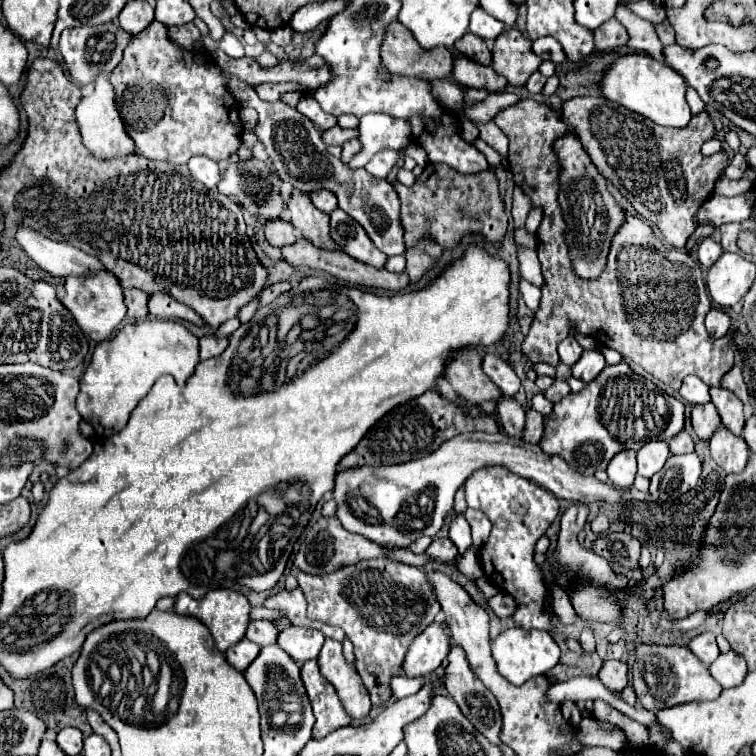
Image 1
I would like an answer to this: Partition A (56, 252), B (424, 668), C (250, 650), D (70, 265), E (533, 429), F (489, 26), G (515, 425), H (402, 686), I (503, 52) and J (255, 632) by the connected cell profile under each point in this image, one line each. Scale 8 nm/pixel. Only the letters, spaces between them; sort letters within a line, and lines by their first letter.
A D
B
C
E
F
G
H
I
J

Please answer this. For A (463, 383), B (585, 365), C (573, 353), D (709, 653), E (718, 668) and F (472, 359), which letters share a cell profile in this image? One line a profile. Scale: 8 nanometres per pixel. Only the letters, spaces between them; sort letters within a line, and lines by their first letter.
A F
B
C
D
E

